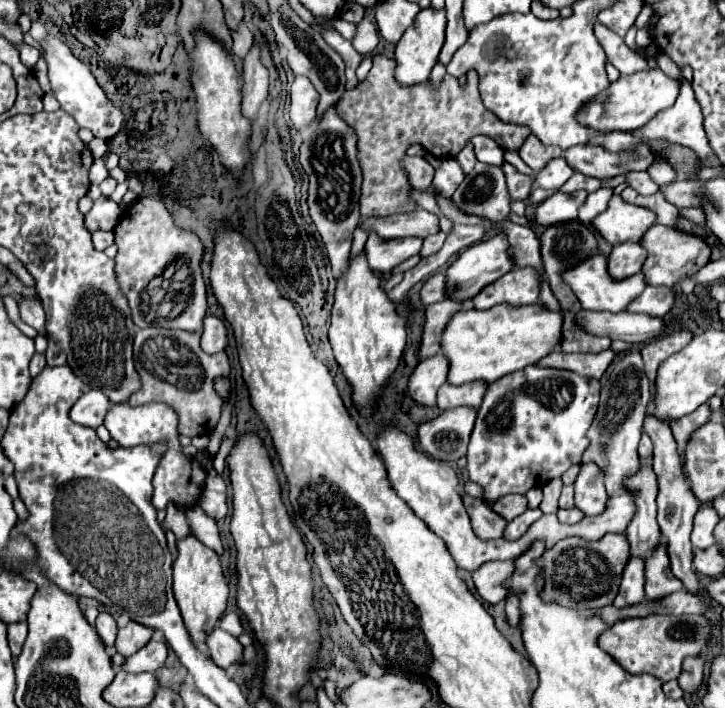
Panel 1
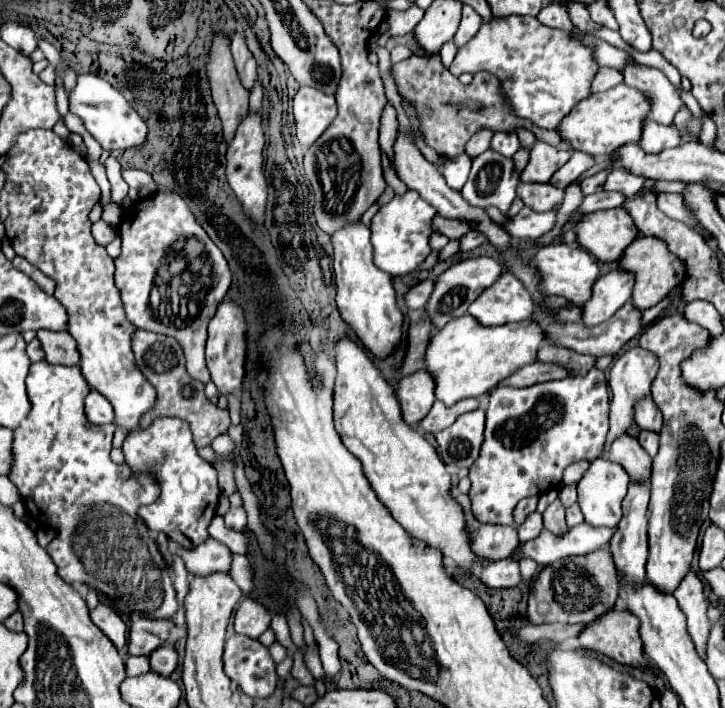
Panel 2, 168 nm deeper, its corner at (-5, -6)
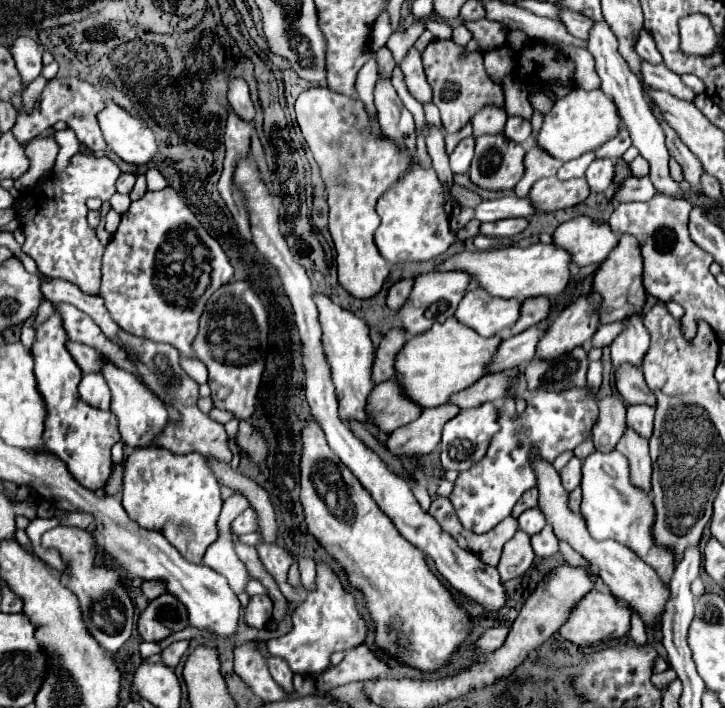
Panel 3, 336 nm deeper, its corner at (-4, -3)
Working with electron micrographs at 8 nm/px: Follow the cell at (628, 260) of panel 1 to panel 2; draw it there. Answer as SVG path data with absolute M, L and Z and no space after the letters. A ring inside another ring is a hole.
M613 269L599 277L593 285L593 295L581 305L581 323L595 327L607 321L619 307L631 299L633 275L621 269Z

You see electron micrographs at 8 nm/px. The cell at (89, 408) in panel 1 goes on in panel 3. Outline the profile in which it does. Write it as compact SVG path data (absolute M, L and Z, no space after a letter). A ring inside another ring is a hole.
M96 372L96 374L86 374L80 382L80 398L98 408L98 410L108 410L110 406L110 390L104 382L104 378Z

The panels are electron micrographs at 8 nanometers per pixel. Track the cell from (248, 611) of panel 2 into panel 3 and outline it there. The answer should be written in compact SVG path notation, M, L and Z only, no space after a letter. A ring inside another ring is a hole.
M252 596L244 610L246 626L264 628L270 620L272 620L272 600L268 596Z

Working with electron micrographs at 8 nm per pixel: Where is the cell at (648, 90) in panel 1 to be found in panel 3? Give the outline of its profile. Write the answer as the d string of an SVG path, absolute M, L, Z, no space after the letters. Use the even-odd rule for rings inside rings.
M576 88L570 94L556 100L554 108L548 112L548 116L544 116L544 126L536 138L536 144L546 148L546 152L550 152L554 158L568 162L612 140L620 132L620 124L622 120L618 108L610 96L606 96L602 90L586 92Z

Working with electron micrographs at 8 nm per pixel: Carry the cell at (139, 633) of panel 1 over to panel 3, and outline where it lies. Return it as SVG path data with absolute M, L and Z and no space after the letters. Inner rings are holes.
M162 594L154 598L138 618L138 634L144 642L148 640L164 640L174 632L184 630L188 622L188 614L184 604L176 600L172 594Z

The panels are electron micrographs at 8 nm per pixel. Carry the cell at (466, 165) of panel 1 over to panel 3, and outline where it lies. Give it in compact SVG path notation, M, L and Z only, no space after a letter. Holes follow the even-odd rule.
M482 108L474 118L472 118L472 136L484 136L484 134L500 134L508 116L502 108Z

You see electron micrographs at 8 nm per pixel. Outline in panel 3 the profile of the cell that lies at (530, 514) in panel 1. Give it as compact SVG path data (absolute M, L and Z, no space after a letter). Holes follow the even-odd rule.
M530 508L530 510L526 510L526 512L520 514L518 524L520 524L522 532L526 532L528 536L532 536L532 534L536 534L536 532L540 532L544 528L546 518L544 518L544 514L542 514L540 508Z

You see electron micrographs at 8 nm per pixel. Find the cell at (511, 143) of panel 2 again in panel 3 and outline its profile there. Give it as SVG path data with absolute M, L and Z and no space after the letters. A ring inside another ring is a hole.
M508 118L506 126L504 126L504 136L516 144L522 144L526 138L530 138L530 122L522 120L522 118Z

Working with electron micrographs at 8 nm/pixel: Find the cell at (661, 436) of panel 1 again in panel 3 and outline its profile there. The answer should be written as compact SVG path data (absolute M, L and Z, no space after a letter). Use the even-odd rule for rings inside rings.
M624 364L624 368L616 372L616 390L620 392L620 396L628 406L634 404L656 406L656 396L646 386L640 368L630 368L630 364Z

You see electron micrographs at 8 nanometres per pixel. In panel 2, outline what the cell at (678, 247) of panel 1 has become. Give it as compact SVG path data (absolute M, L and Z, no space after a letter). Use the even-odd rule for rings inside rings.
M639 235L637 239L633 239L633 243L625 249L623 257L619 259L619 269L625 269L635 275L635 287L633 287L631 301L639 311L645 311L657 305L661 299L665 299L671 289L679 287L681 277L685 275L685 267L681 265L677 257L669 253L665 243L661 239L645 237L645 235Z

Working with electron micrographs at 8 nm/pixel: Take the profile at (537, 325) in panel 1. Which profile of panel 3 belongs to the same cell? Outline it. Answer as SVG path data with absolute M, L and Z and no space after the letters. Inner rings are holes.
M452 316L444 324L436 322L428 332L408 338L396 360L396 378L406 388L406 394L416 398L422 408L444 406L452 394L490 374L488 366L502 340L502 336L478 336L472 328Z

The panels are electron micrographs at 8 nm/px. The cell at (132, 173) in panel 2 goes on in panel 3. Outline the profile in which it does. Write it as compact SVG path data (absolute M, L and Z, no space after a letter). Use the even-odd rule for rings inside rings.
M148 168L144 176L146 176L148 190L160 190L160 188L166 188L168 186L168 182L164 180L164 176L156 168Z

